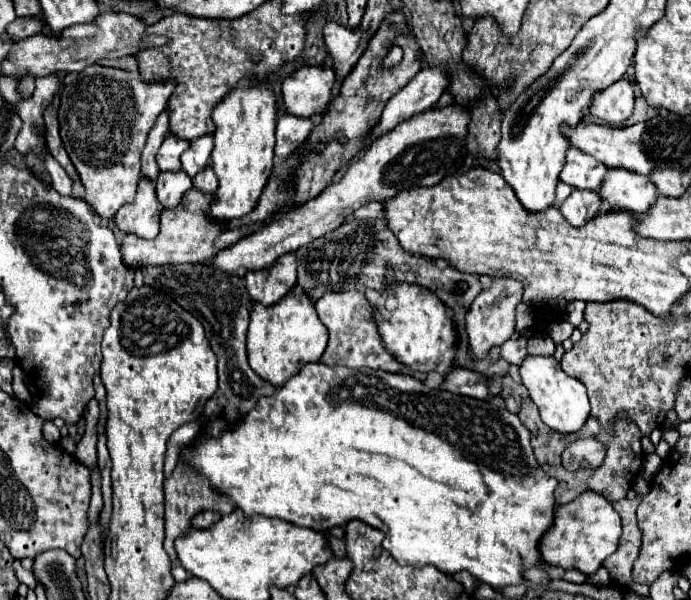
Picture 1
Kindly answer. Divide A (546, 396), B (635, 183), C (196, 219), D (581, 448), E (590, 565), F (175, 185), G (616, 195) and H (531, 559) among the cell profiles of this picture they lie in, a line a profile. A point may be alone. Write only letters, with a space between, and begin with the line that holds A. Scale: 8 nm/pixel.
A
B G
C
D
E
F
H

